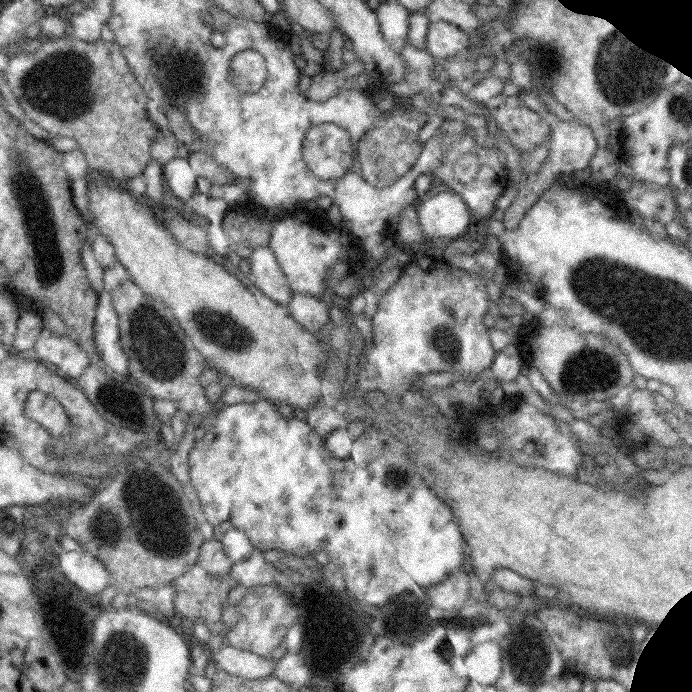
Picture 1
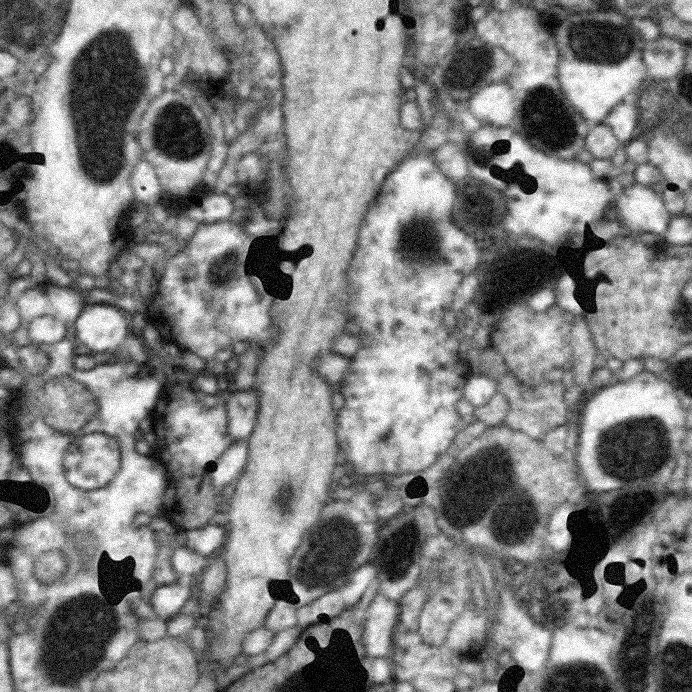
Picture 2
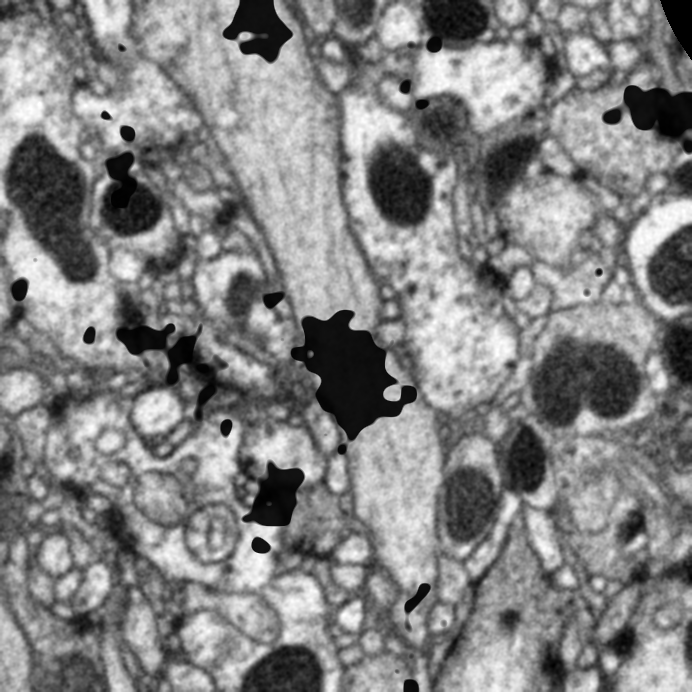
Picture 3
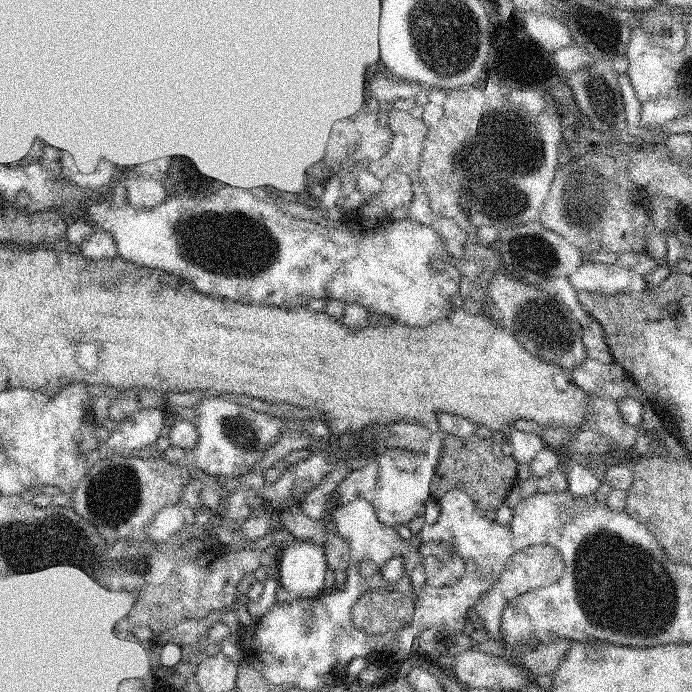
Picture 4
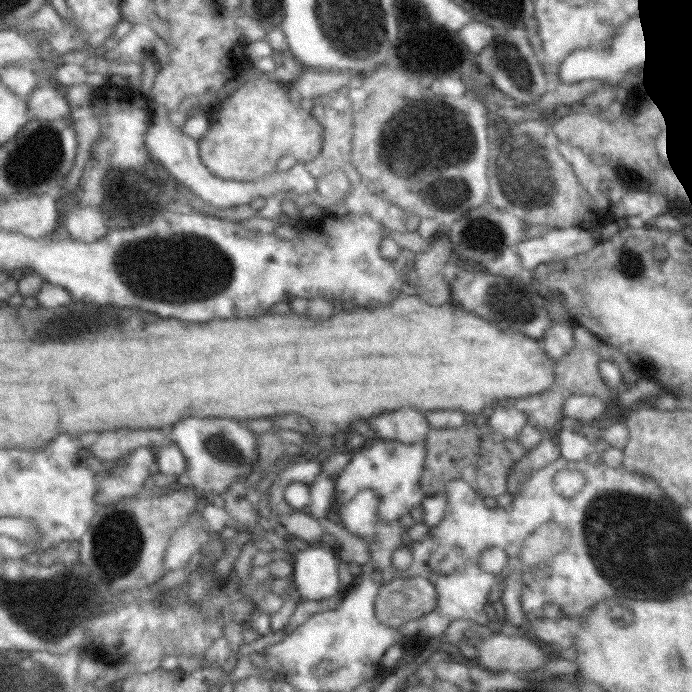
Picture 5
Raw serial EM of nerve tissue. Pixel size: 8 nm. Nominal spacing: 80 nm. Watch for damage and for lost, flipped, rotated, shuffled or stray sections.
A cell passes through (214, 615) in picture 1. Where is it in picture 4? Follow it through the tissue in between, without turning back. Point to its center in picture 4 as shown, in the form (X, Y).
(408, 132)

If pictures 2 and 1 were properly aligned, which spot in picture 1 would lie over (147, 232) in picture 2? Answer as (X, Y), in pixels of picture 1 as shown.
(512, 296)

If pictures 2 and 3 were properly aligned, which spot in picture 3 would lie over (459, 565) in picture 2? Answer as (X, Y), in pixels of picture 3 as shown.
(586, 451)

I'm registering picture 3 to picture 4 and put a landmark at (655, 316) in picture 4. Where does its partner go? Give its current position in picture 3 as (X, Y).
(534, 596)

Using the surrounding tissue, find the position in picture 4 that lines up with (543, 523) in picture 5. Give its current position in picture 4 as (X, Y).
(537, 548)

